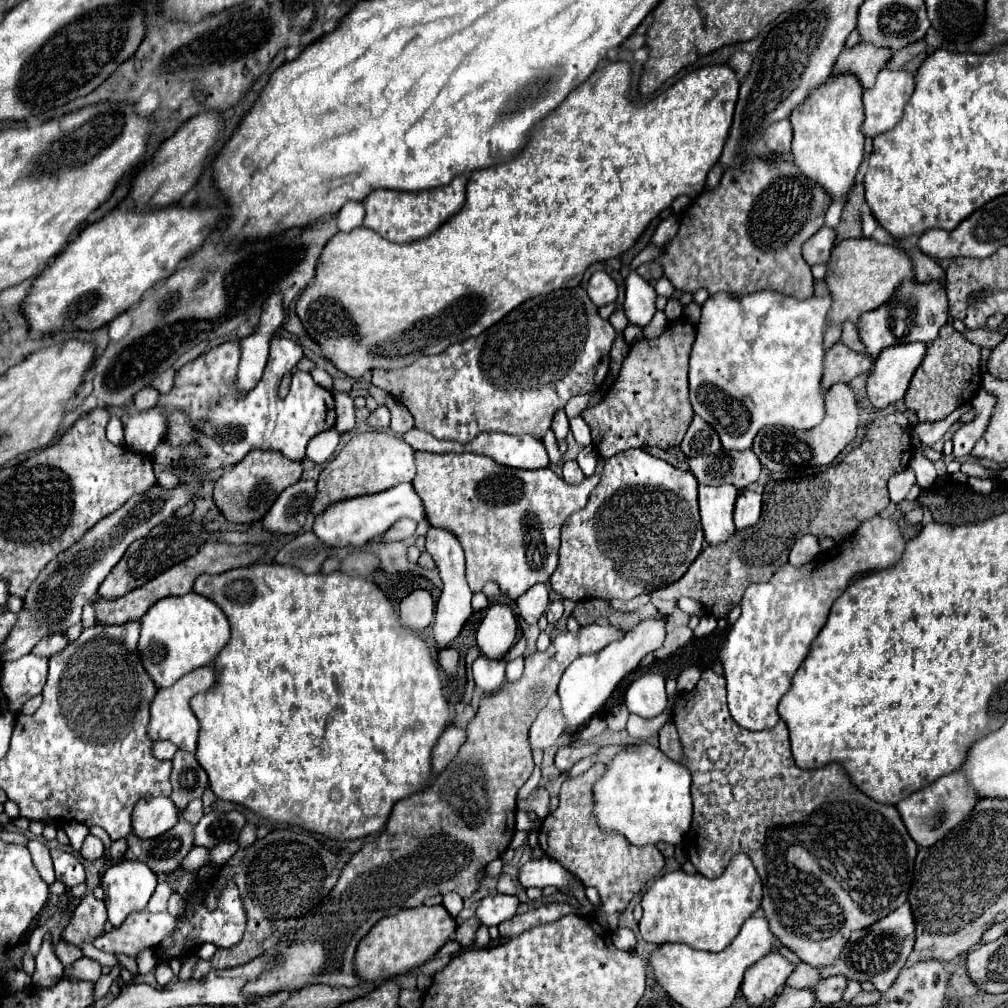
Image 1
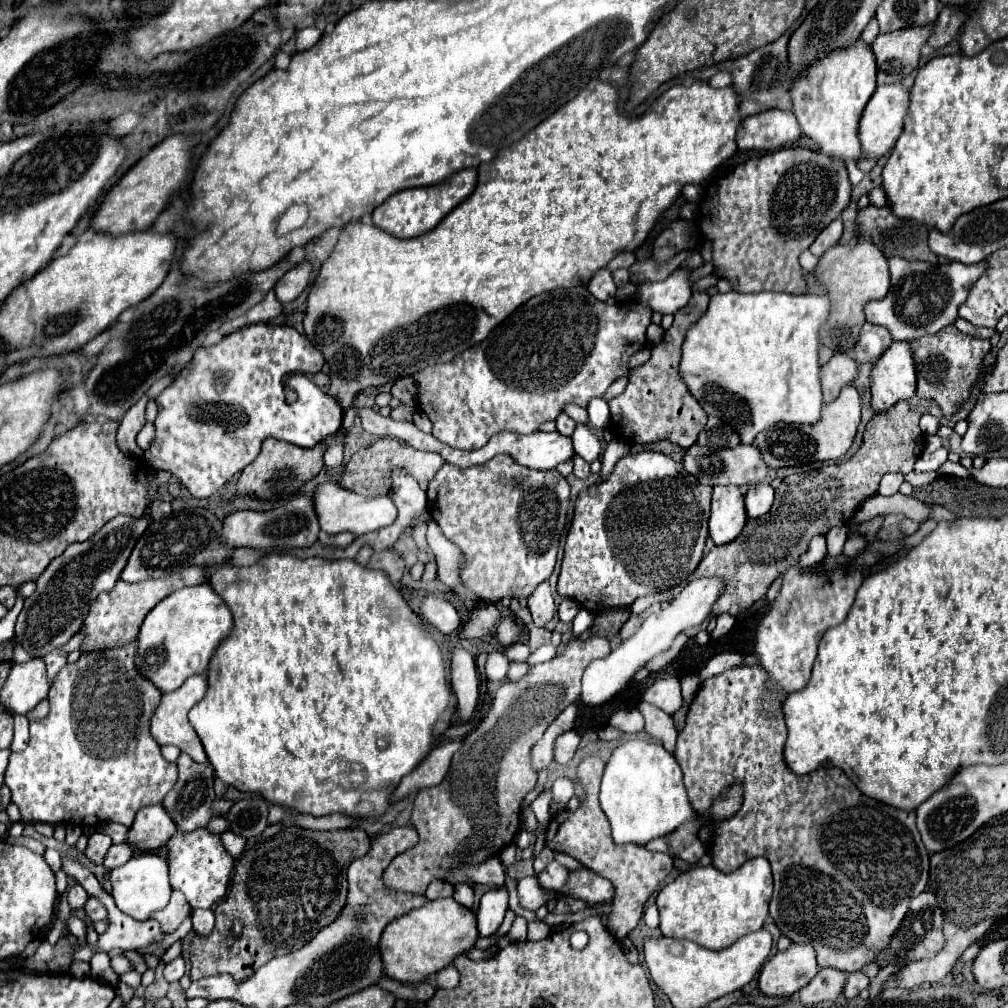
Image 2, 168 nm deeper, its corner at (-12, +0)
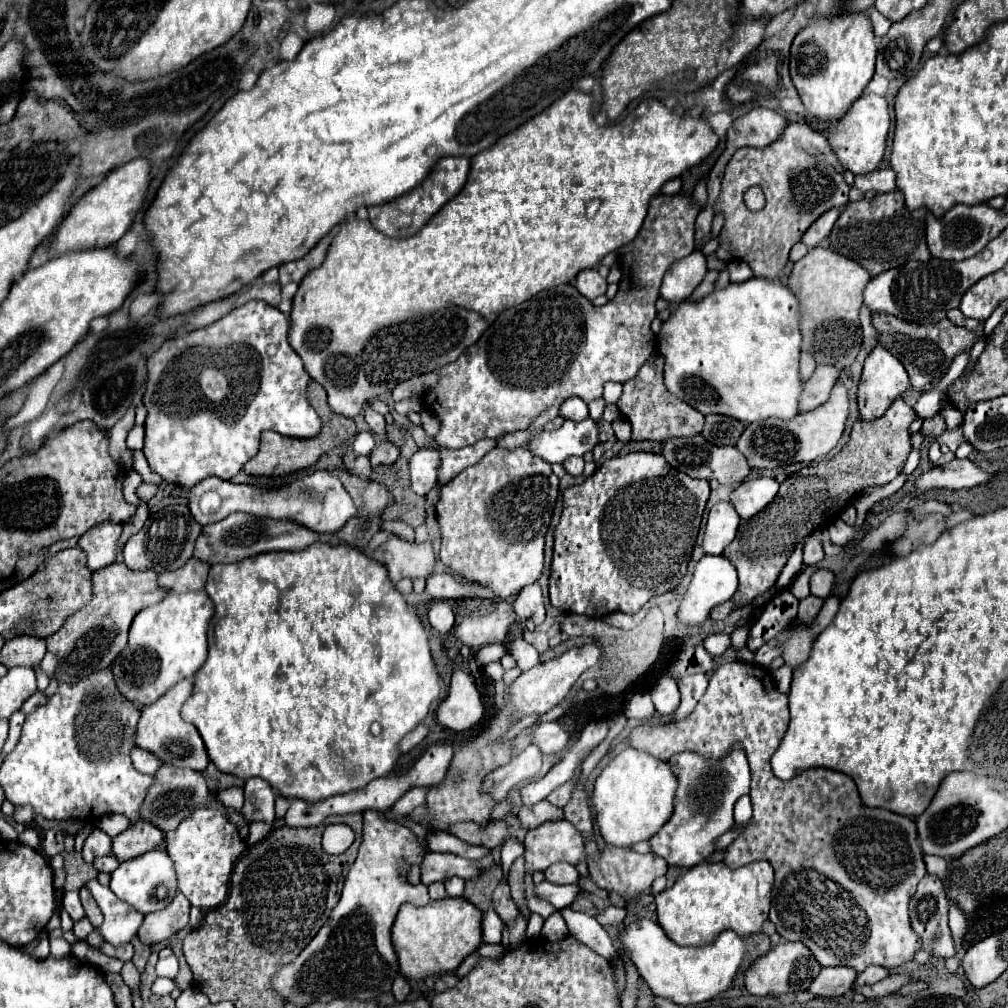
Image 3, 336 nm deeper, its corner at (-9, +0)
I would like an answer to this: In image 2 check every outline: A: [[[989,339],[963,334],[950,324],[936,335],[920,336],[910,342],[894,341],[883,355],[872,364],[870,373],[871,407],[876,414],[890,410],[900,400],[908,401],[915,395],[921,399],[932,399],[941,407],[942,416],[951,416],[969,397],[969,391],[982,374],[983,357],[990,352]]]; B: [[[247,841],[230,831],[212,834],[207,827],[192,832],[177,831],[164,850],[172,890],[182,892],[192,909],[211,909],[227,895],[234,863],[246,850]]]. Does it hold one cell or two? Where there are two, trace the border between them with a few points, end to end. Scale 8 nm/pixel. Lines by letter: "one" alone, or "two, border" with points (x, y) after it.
A: two, border (909, 342), (916, 374), (916, 394)
B: two, border (220, 835), (221, 842), (226, 851), (235, 859)

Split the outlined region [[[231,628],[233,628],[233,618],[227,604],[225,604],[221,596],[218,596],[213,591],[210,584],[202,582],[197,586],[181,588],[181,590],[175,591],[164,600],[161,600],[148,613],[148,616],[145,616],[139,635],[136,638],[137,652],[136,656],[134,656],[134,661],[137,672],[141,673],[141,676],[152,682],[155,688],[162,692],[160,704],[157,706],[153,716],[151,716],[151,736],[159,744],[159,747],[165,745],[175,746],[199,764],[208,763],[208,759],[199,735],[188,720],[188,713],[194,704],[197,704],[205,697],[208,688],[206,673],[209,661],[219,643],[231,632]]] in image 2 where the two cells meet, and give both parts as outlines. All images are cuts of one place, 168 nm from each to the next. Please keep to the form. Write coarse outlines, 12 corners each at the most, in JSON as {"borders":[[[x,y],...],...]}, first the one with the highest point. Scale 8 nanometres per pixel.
{"borders":[[[210,584],[145,616],[137,672],[162,694],[206,675],[232,614]],[[193,675],[162,694],[150,721],[152,738],[199,764],[208,763],[188,720],[207,692],[206,675]]]}

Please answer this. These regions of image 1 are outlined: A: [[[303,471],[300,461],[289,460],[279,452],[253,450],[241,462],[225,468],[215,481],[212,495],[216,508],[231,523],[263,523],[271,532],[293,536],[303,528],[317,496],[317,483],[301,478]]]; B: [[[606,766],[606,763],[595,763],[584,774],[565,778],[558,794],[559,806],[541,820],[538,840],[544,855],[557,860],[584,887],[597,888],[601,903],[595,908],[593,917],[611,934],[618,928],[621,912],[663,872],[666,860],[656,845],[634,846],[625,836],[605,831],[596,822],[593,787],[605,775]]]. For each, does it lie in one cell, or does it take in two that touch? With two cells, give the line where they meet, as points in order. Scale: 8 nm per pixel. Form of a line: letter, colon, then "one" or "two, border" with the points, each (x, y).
A: two, border (301, 478), (289, 485), (274, 500), (262, 518), (262, 522)
B: one

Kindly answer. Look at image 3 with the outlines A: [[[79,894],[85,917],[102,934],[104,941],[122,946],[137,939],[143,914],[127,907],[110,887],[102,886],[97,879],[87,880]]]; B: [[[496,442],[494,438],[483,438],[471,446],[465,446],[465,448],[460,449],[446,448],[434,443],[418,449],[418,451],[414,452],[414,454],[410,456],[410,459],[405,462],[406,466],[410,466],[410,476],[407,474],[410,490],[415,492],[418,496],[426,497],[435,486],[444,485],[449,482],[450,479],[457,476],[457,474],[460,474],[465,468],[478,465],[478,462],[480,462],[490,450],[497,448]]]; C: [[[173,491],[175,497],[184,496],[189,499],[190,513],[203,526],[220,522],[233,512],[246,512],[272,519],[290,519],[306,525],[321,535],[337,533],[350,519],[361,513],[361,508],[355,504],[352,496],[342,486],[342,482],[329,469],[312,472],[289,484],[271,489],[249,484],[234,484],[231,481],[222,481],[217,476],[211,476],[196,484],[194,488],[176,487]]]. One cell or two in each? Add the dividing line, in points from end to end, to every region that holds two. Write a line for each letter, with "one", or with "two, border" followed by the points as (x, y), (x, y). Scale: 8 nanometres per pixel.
A: two, border (84, 887), (90, 892), (102, 915), (101, 924), (96, 928)
B: two, border (424, 447), (434, 450), (439, 456), (440, 463), (436, 478), (438, 484)
C: one

